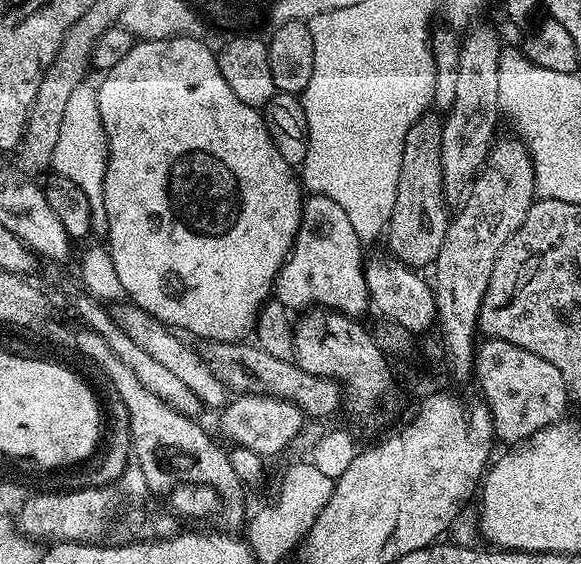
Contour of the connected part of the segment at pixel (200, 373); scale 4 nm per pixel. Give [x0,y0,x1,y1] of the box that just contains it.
[109,301,230,410]

